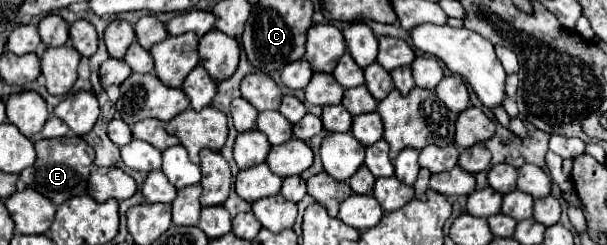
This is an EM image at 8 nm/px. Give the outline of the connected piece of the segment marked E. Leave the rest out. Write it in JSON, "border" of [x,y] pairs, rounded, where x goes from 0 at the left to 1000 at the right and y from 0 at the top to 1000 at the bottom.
{"border":[[[114,551],[100,567],[61,567],[54,592],[61,616],[61,649],[48,690],[38,690],[31,706],[31,731],[44,763],[81,804],[91,837],[100,837],[114,804],[143,788],[143,731],[147,731],[153,641],[157,641],[157,616],[153,600],[147,600],[147,584],[140,584],[127,551]]]}

